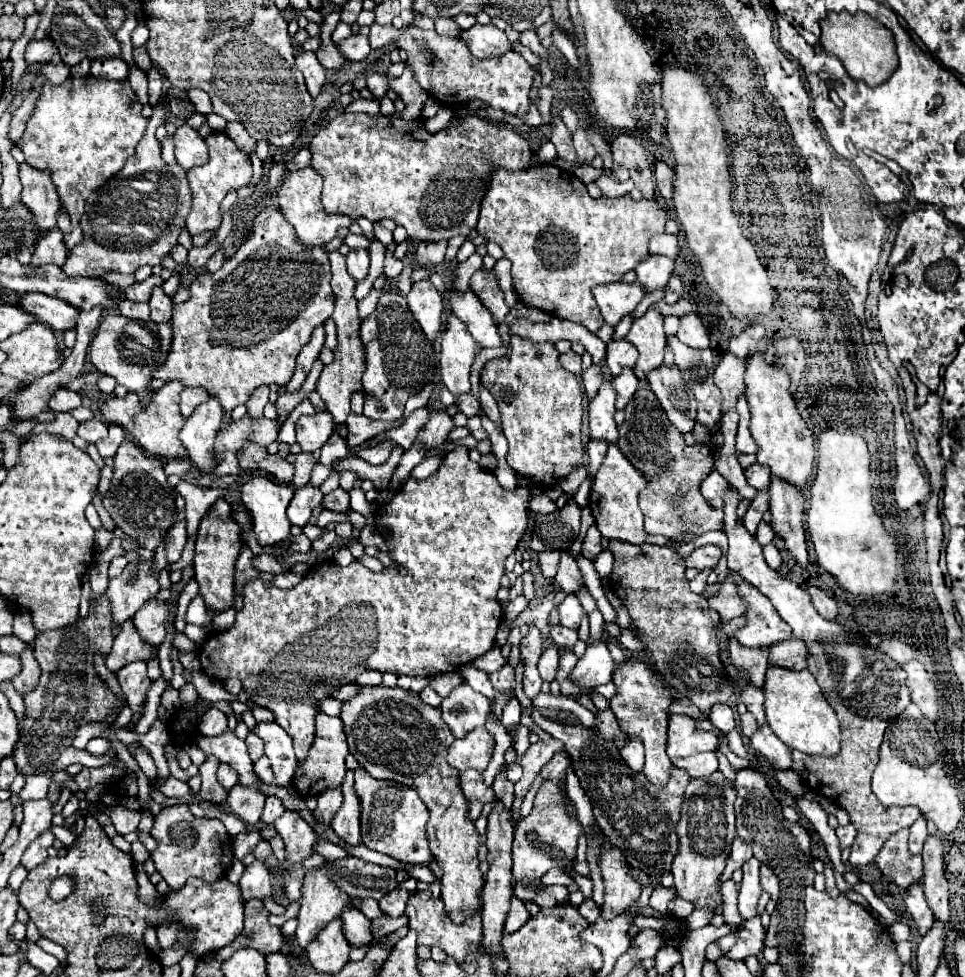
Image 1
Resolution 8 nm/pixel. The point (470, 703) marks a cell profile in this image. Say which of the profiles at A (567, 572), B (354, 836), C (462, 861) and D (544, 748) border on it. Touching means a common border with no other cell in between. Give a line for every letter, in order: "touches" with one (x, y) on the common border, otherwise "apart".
A: apart
B: apart
C: touches (446, 723)
D: apart

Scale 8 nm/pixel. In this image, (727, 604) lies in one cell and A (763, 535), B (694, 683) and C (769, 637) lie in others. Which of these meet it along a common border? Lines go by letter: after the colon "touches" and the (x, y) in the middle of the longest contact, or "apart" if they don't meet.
A: apart
B: touches (713, 609)
C: touches (739, 593)

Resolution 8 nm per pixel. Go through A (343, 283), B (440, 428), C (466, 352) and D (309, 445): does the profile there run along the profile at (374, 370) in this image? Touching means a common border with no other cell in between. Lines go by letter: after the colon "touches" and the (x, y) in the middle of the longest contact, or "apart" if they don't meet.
A: touches (364, 356)
B: apart
C: touches (438, 361)
D: apart

